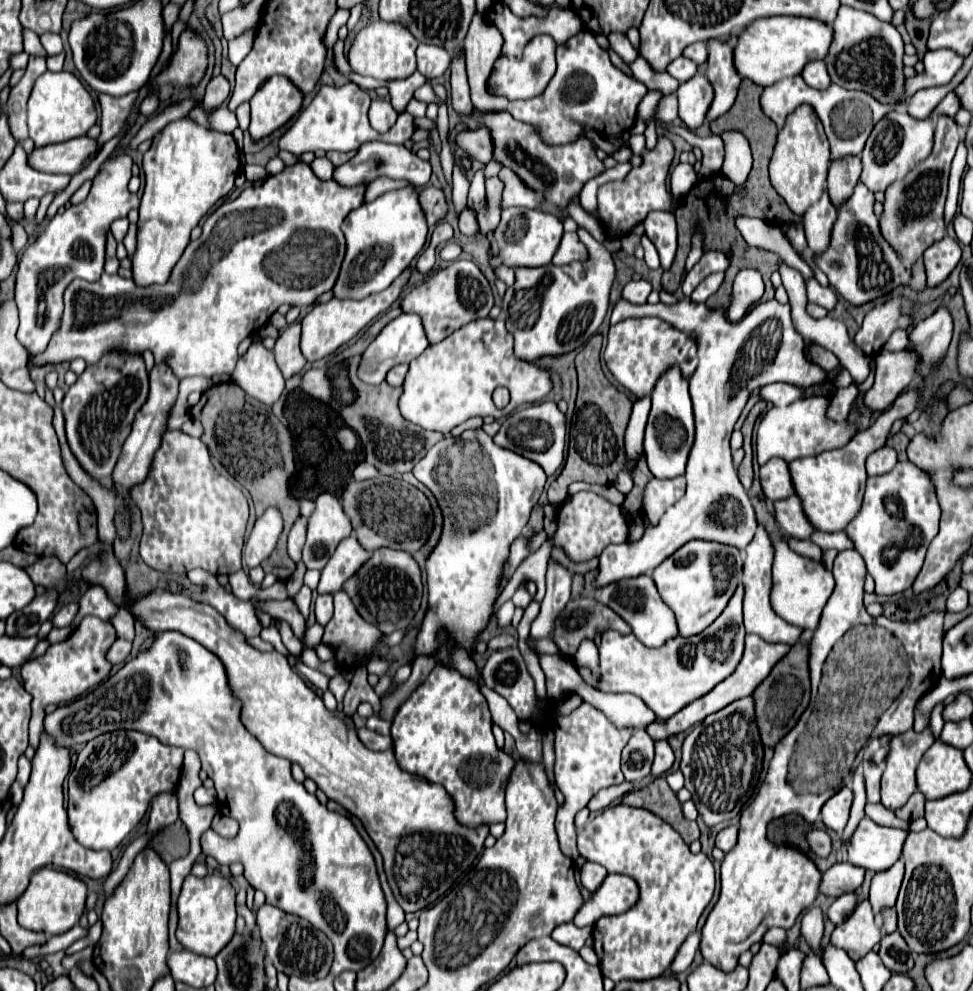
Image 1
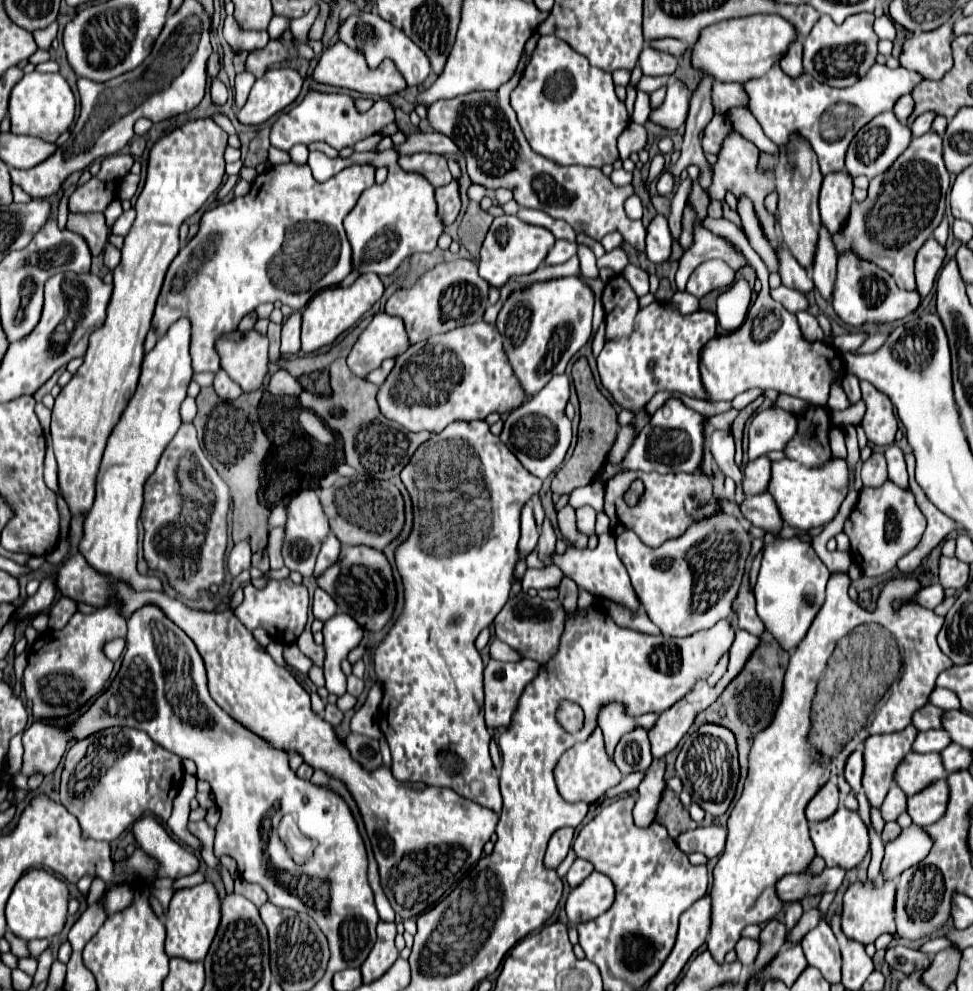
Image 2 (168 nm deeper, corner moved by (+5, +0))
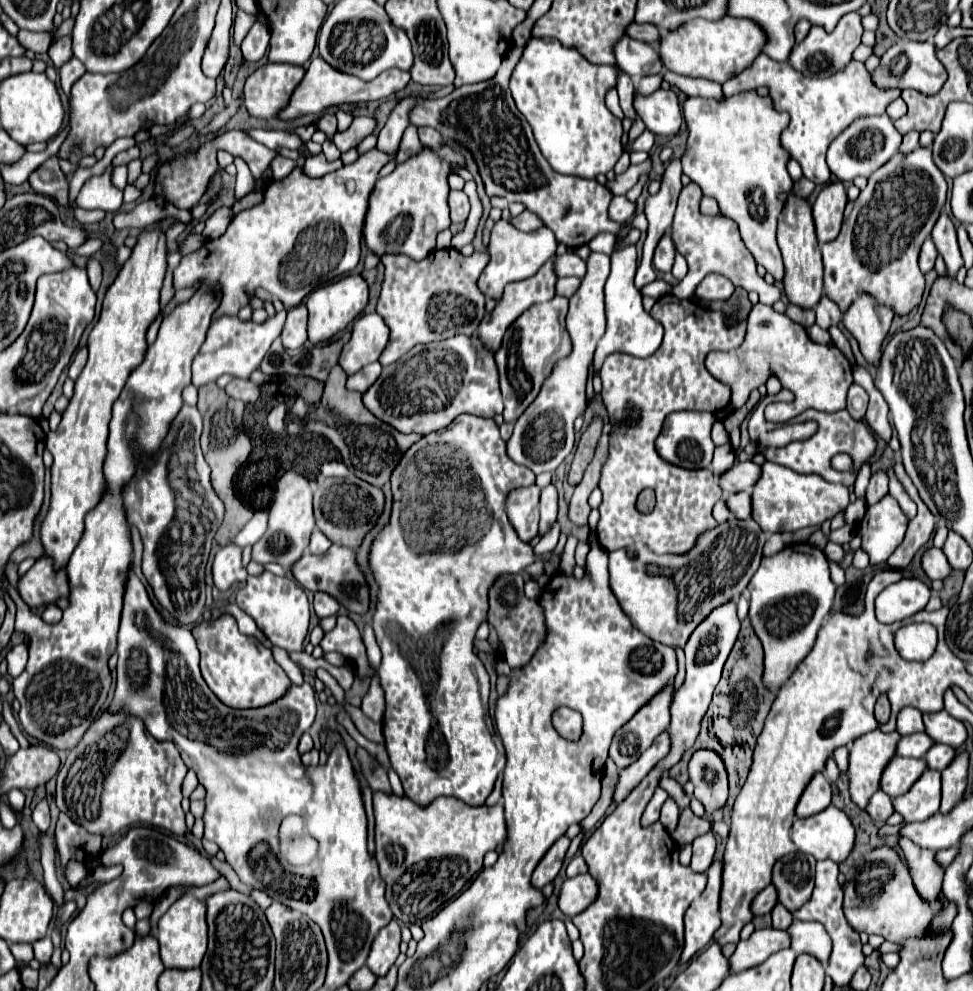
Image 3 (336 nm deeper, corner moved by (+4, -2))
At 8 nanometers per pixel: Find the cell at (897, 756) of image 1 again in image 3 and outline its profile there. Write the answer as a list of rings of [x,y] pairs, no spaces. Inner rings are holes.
[[[876,729],[850,745],[850,795],[860,809],[866,809],[870,797],[880,789],[882,773],[896,755],[900,737],[898,731],[882,733]]]

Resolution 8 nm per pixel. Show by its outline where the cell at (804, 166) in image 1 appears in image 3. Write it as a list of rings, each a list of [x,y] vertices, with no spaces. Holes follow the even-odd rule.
[[[788,197],[778,217],[778,247],[784,257],[784,293],[790,303],[812,309],[822,297],[822,259],[820,243],[816,241],[816,227],[812,219],[812,205],[804,197]]]

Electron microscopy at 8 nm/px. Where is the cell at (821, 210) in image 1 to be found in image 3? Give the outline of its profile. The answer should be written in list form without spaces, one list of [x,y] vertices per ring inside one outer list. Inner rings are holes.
[[[824,293],[822,299],[816,305],[816,323],[824,329],[828,329],[830,325],[836,325],[842,319],[842,311],[836,307],[836,303],[832,299],[828,299],[828,295]]]

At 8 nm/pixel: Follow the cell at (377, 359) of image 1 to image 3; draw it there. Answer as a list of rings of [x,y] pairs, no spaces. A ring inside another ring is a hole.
[[[368,313],[356,319],[352,329],[352,339],[344,345],[340,355],[340,365],[348,375],[354,375],[368,363],[378,361],[388,345],[390,329],[378,313]]]

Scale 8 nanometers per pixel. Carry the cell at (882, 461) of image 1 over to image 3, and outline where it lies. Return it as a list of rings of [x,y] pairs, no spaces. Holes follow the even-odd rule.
[[[878,469],[876,473],[872,473],[868,489],[866,489],[866,501],[868,501],[868,505],[880,501],[886,493],[888,493],[888,475],[882,469]]]

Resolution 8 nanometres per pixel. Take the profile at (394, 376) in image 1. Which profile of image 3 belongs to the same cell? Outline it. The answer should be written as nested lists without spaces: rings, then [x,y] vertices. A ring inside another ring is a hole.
[[[378,361],[376,363],[370,363],[368,367],[364,367],[364,371],[358,371],[356,375],[348,377],[348,389],[366,393],[368,387],[380,377],[380,373],[382,373],[382,365]]]

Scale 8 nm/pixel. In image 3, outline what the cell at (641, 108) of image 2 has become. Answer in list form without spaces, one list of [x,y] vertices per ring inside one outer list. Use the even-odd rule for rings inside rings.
[[[652,75],[652,77],[644,77],[644,79],[638,79],[636,81],[636,89],[640,95],[650,95],[654,93],[662,83],[662,77],[660,75]]]

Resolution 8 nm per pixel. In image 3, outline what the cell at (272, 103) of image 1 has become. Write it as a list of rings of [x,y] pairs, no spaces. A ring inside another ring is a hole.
[[[260,65],[244,85],[244,107],[252,117],[274,119],[290,101],[292,91],[304,77],[304,67],[296,65]]]

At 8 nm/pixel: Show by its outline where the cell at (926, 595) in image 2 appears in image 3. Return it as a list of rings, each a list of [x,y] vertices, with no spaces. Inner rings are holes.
[[[902,579],[888,585],[876,597],[876,617],[880,623],[894,623],[922,611],[930,601],[930,587],[920,579]]]

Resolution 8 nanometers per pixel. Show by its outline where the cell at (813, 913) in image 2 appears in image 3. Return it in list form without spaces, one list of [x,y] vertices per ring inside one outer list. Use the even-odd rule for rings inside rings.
[[[758,929],[750,935],[750,939],[740,941],[736,945],[734,955],[730,957],[732,963],[732,973],[750,969],[754,965],[764,963],[772,953],[790,947],[790,935],[788,931],[778,931],[778,929]]]

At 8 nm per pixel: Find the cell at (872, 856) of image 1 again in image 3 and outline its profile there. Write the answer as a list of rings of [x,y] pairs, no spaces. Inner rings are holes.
[[[830,805],[828,809],[824,809],[818,815],[812,815],[808,819],[798,819],[792,825],[792,841],[796,843],[796,847],[808,855],[814,855],[818,861],[830,859],[834,863],[842,863],[846,861],[846,857],[852,853],[854,849],[854,841],[856,841],[856,829],[850,821],[850,817],[840,811],[838,807]]]

